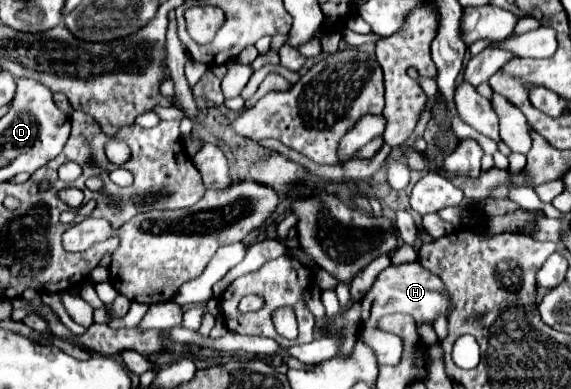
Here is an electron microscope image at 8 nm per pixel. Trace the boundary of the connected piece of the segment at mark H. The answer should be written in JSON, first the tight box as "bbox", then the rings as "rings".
{"bbox":[362,262,448,367],"rings":[[[418,262],[388,266],[386,270],[382,270],[378,274],[374,286],[362,298],[362,336],[376,350],[379,367],[385,364],[394,364],[402,356],[402,338],[378,328],[378,320],[384,314],[394,314],[394,312],[410,314],[410,316],[414,316],[416,322],[422,322],[422,320],[432,322],[438,312],[448,314],[448,296],[446,296],[444,284],[440,282],[438,276],[424,270]]]}

